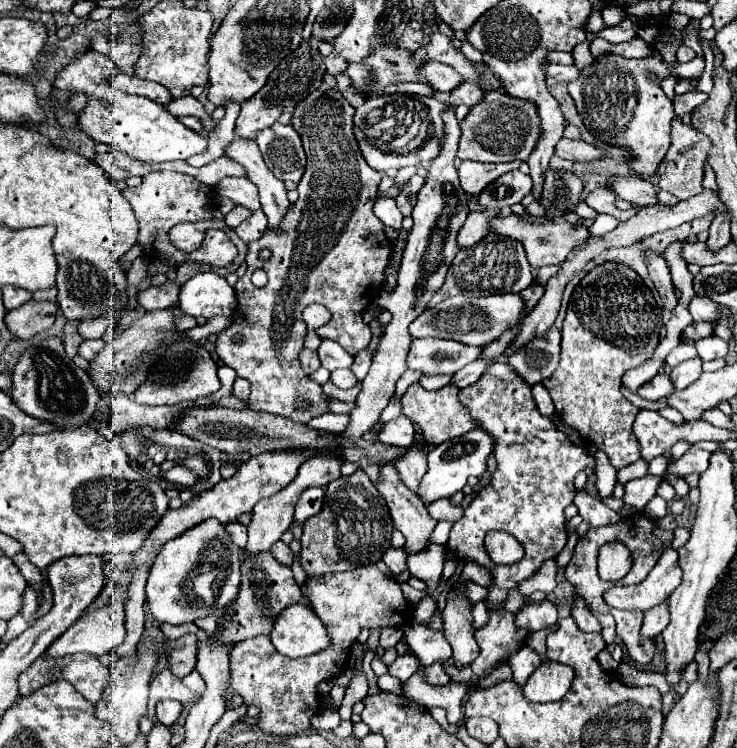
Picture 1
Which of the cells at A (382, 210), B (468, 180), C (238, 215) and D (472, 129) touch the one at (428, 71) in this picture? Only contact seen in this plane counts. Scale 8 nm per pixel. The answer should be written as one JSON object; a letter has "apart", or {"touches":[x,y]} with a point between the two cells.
{"A":"apart","B":"apart","C":"apart","D":"apart"}

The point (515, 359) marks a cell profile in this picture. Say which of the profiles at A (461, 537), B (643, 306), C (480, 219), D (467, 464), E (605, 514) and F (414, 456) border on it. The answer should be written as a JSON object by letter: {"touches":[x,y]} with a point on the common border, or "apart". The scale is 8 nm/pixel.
{"A":{"touches":[517,374]},"B":{"touches":[559,358]},"C":"apart","D":"apart","E":"apart","F":"apart"}

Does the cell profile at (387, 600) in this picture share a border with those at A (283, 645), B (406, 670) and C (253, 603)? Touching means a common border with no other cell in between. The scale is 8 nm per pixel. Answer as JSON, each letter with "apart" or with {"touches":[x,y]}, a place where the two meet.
{"A":{"touches":[310,654]},"B":"apart","C":{"touches":[251,637]}}

